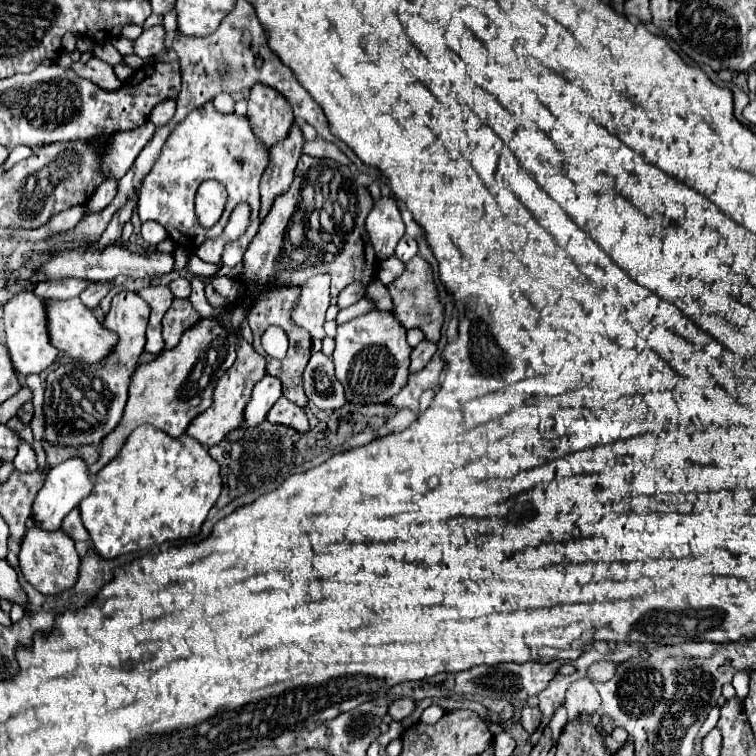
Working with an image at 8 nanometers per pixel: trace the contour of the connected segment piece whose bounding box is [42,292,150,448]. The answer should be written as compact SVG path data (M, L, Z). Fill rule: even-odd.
M120 292L110 306L110 312L104 318L104 326L118 334L118 342L110 356L98 364L78 364L66 362L56 370L48 372L44 384L44 440L52 446L98 446L100 440L116 428L122 418L130 378L134 374L136 362L144 352L144 332L148 326L148 304L136 292Z

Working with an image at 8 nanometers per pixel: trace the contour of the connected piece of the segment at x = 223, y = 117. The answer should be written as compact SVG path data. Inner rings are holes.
M208 102L206 106L194 110L188 114L188 118L184 118L170 134L170 138L166 140L156 164L152 166L150 174L142 180L142 186L140 186L140 200L138 200L138 216L142 222L148 222L148 220L154 220L158 224L162 224L168 232L168 236L178 244L178 246L188 246L192 250L196 250L204 240L208 238L216 238L224 232L224 226L232 214L232 210L240 204L240 202L246 202L250 206L250 224L244 232L244 236L240 236L238 240L234 242L228 242L226 248L224 248L224 264L234 268L236 264L242 262L244 258L244 252L248 248L248 244L252 242L252 238L256 236L258 232L258 208L260 208L260 194L258 194L258 182L262 178L262 172L266 170L268 166L268 150L256 140L256 136L252 134L250 130L250 122L246 116L236 116L236 114L220 114L212 102ZM204 180L218 180L226 192L228 192L228 204L226 204L226 210L222 214L222 220L212 226L212 228L204 228L198 224L198 218L194 214L194 194L196 194L196 188L204 182Z

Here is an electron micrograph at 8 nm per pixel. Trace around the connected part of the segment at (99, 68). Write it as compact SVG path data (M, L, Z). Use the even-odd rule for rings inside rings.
M92 56L88 60L88 64L82 64L82 62L74 62L72 64L72 70L80 76L80 78L86 78L90 82L94 82L96 86L100 86L102 90L118 90L118 86L122 86L122 82L118 82L114 70L110 64L102 62L100 58Z

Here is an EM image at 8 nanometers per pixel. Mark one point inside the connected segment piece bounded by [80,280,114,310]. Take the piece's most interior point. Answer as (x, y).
(94, 293)

